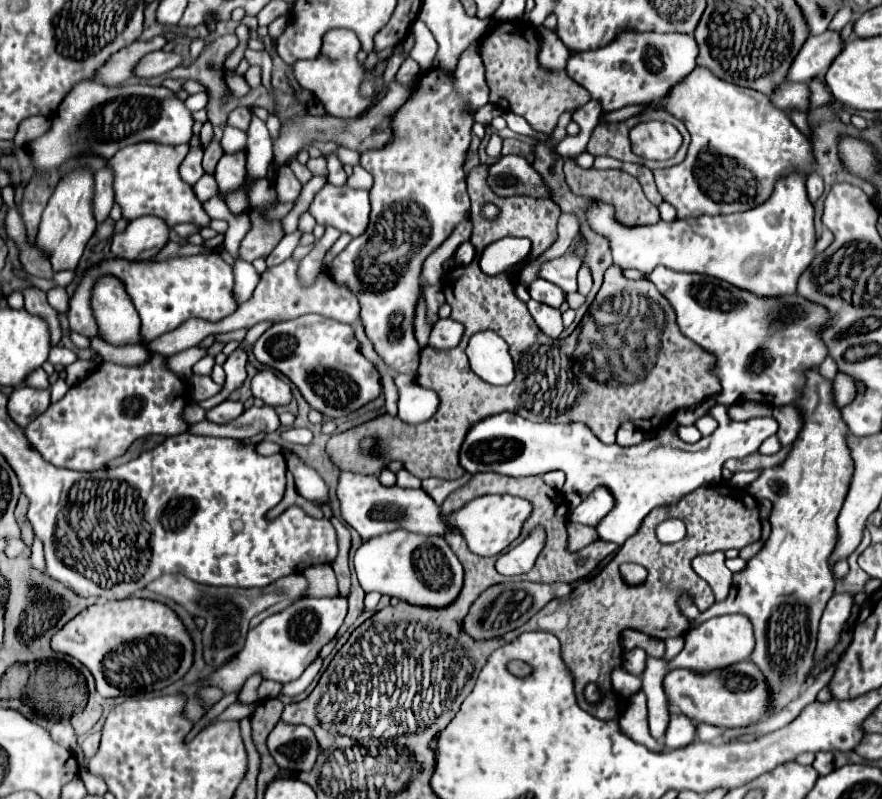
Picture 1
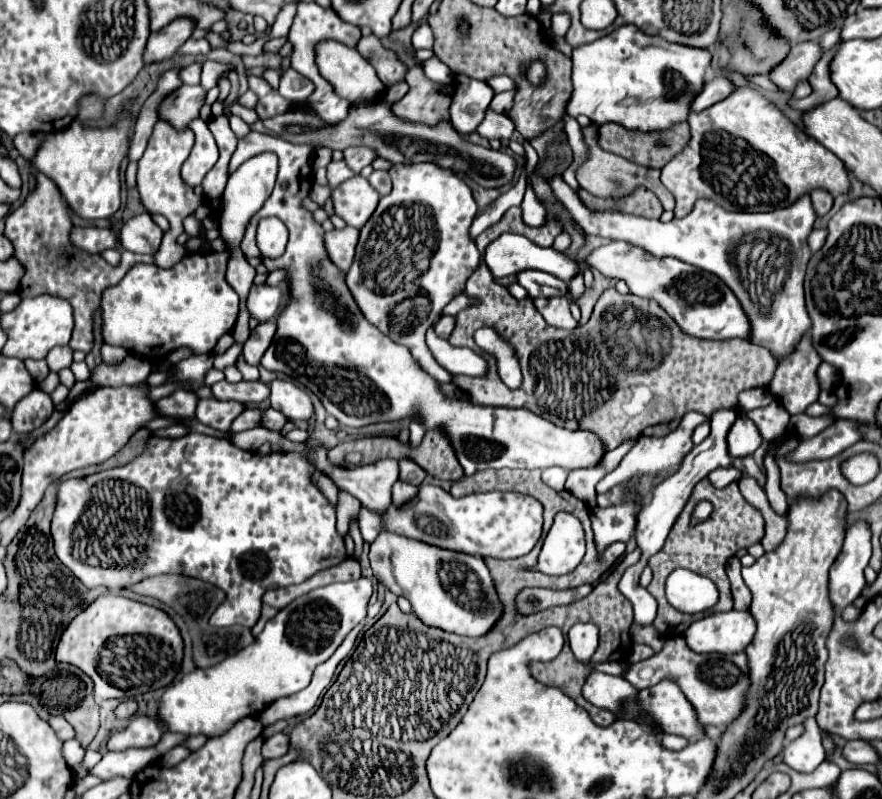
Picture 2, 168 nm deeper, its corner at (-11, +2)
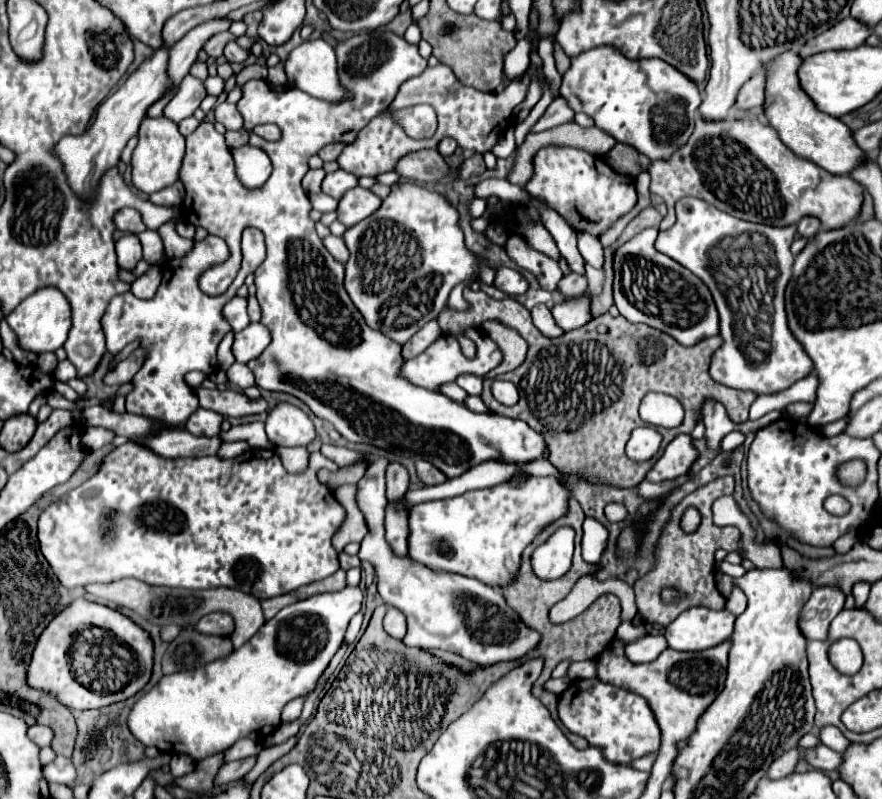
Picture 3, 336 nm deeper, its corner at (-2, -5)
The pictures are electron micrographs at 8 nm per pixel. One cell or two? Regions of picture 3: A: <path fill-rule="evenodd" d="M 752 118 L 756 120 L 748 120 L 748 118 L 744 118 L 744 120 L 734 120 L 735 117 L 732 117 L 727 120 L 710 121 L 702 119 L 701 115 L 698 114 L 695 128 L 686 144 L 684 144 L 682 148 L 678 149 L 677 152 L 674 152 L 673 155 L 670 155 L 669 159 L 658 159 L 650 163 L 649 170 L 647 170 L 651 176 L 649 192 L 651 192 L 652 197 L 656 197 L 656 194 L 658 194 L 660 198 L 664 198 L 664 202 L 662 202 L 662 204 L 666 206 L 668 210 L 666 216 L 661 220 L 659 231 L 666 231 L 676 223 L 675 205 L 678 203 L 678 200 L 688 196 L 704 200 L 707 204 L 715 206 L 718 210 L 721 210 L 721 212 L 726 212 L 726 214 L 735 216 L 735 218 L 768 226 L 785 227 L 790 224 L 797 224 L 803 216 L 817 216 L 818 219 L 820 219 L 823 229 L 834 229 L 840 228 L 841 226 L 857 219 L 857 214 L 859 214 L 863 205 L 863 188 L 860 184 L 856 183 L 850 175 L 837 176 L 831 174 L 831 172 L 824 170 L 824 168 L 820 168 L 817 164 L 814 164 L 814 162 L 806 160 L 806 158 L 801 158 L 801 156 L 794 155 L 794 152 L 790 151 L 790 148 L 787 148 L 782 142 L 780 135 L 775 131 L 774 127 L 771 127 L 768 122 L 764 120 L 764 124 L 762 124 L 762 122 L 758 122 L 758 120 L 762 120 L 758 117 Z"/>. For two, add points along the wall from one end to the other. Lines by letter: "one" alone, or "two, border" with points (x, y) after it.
A: one

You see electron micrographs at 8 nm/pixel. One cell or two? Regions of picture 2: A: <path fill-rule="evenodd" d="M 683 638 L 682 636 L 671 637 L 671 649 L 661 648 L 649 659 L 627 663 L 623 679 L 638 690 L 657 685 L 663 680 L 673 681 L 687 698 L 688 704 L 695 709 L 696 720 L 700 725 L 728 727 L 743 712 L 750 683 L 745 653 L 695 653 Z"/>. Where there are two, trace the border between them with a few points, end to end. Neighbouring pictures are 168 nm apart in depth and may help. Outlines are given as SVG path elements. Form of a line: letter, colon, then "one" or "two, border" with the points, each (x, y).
A: one

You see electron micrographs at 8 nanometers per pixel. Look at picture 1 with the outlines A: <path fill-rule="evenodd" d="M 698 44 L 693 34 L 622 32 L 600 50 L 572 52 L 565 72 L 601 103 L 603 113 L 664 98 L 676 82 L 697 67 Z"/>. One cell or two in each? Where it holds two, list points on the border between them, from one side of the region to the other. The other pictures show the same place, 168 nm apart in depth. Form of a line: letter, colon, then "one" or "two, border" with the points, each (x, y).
A: one

